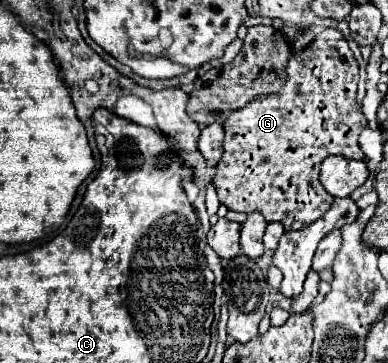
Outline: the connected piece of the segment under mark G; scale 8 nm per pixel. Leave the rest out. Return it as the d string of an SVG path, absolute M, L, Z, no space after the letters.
M320 30L314 42L290 56L286 72L288 82L278 94L252 100L242 110L232 112L224 122L224 154L212 184L228 210L260 212L266 222L282 222L286 230L302 230L320 218L334 200L318 180L322 160L334 154L362 160L358 136L368 126L368 120L356 100L358 62L340 30Z

